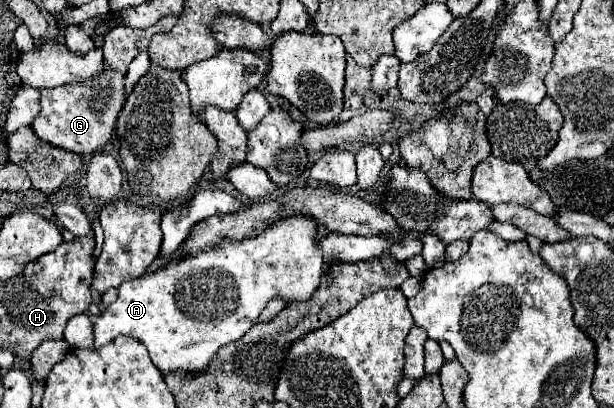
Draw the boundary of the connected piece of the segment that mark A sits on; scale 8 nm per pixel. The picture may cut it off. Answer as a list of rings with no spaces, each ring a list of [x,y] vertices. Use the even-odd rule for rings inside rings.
[[[301,214],[287,216],[277,220],[277,224],[269,226],[267,230],[263,230],[253,238],[241,242],[221,240],[213,248],[205,248],[197,254],[177,258],[177,262],[167,260],[155,272],[123,282],[117,288],[119,292],[117,300],[95,318],[93,348],[101,348],[109,340],[123,334],[143,342],[149,350],[153,364],[161,372],[203,370],[223,344],[235,342],[257,322],[257,316],[271,298],[279,296],[281,300],[291,304],[291,302],[305,302],[313,296],[313,292],[321,284],[323,266],[325,266],[319,248],[317,228],[319,228],[317,222],[309,216],[301,216]]]

